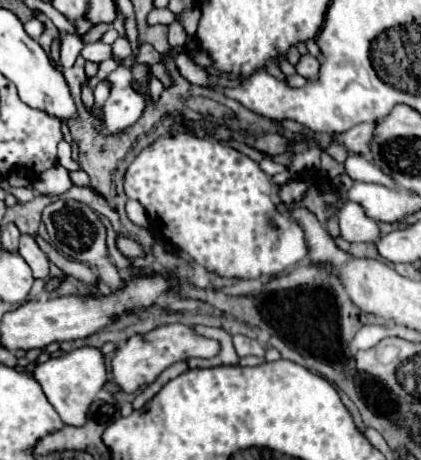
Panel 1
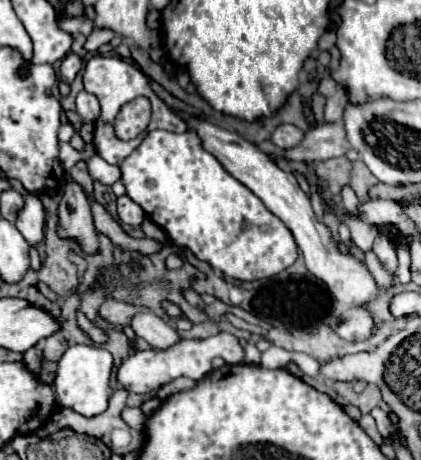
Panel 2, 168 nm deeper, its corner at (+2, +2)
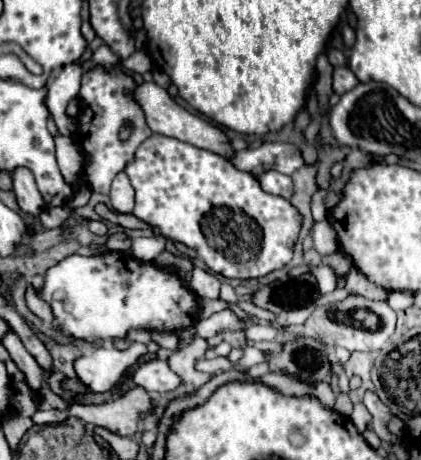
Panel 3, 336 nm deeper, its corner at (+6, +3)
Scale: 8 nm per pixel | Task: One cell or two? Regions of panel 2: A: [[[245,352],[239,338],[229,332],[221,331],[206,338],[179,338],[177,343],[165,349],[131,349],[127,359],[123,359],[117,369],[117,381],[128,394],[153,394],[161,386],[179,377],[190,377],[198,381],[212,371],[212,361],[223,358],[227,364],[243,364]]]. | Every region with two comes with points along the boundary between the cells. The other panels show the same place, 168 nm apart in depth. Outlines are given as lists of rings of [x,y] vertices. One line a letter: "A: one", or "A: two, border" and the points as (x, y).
A: one

